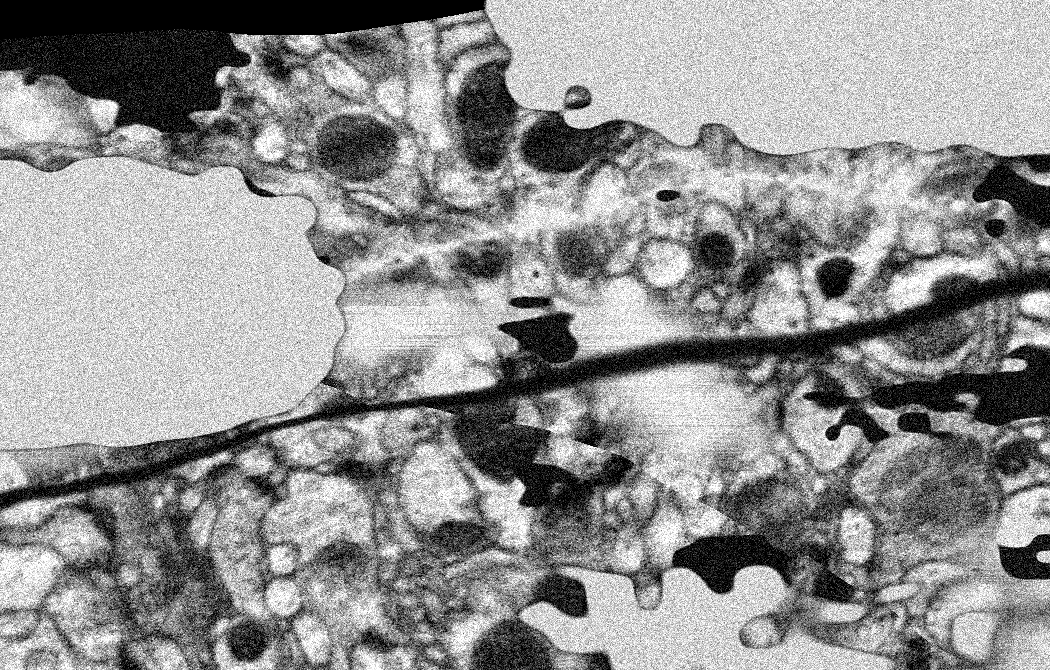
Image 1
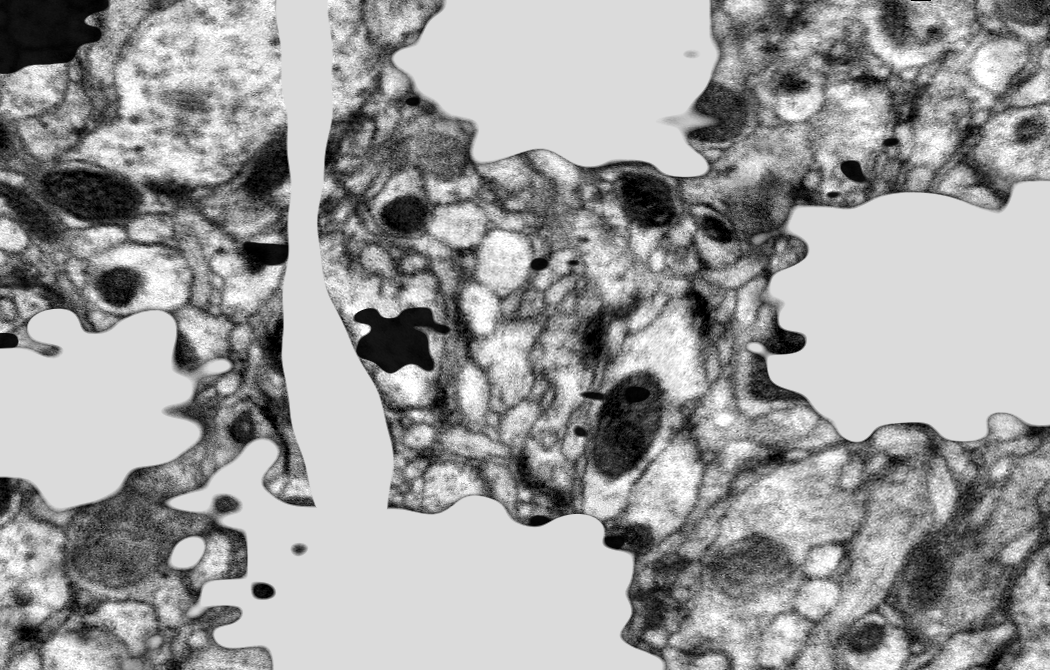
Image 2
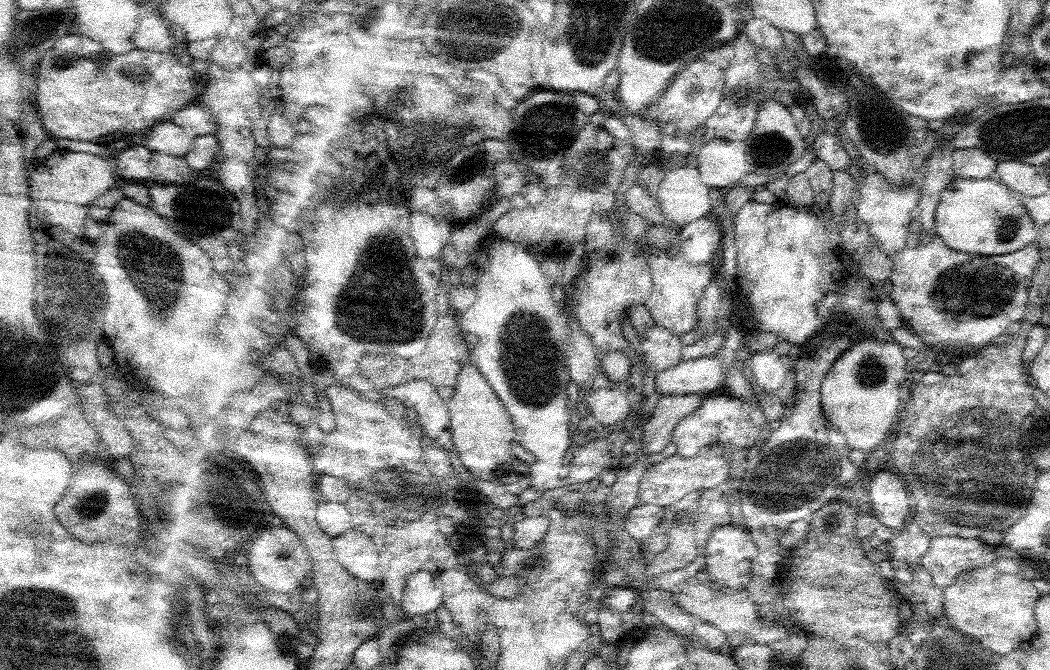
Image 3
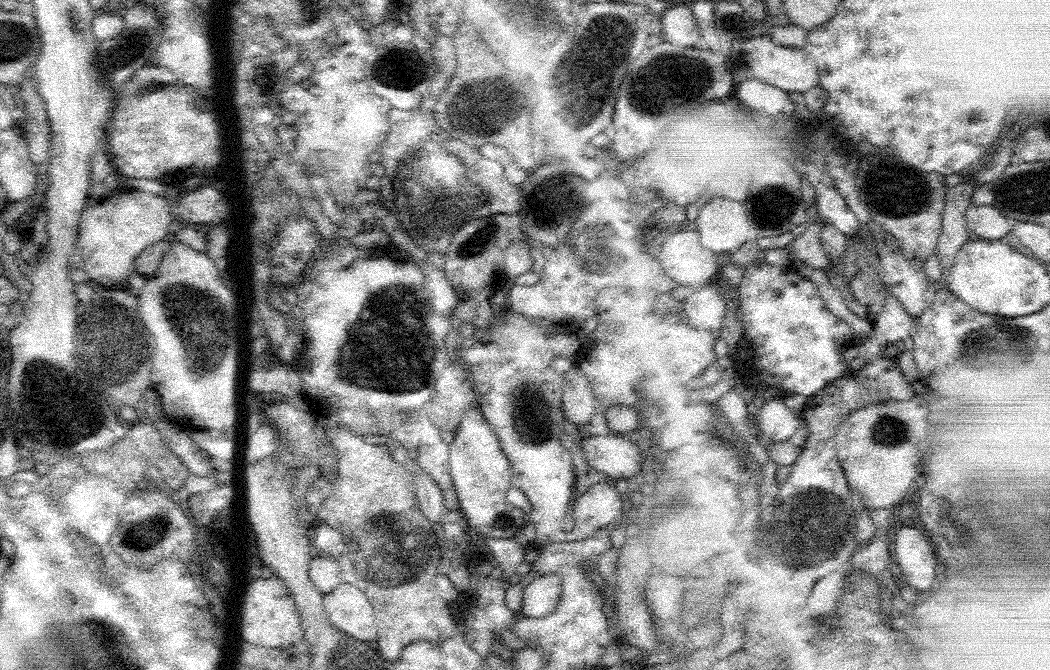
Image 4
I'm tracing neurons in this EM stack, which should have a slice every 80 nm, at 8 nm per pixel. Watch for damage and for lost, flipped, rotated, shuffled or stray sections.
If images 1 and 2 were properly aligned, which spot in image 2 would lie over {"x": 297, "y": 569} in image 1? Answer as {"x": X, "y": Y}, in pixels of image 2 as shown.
{"x": 804, "y": 570}

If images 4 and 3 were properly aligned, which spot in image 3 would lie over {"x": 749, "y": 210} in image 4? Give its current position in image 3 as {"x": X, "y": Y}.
{"x": 746, "y": 148}

